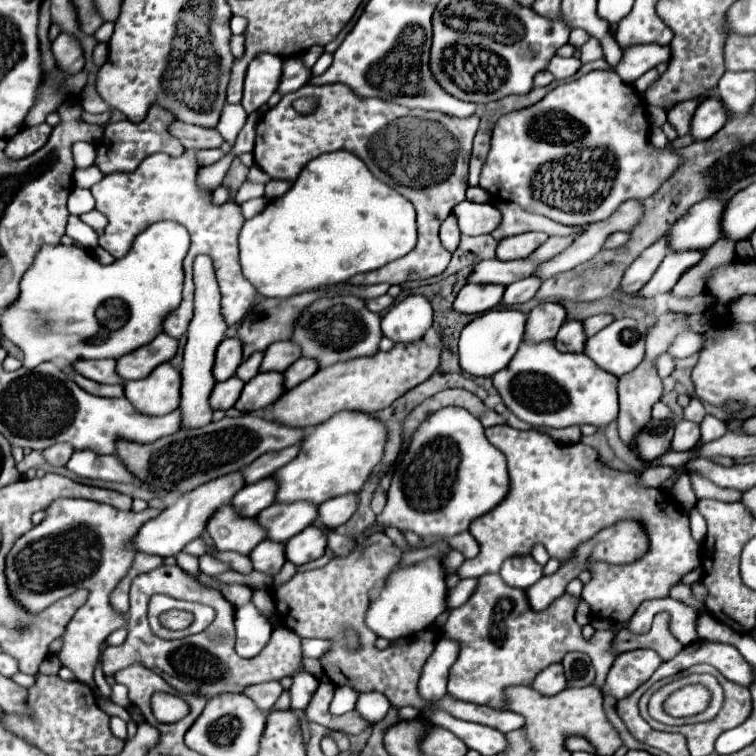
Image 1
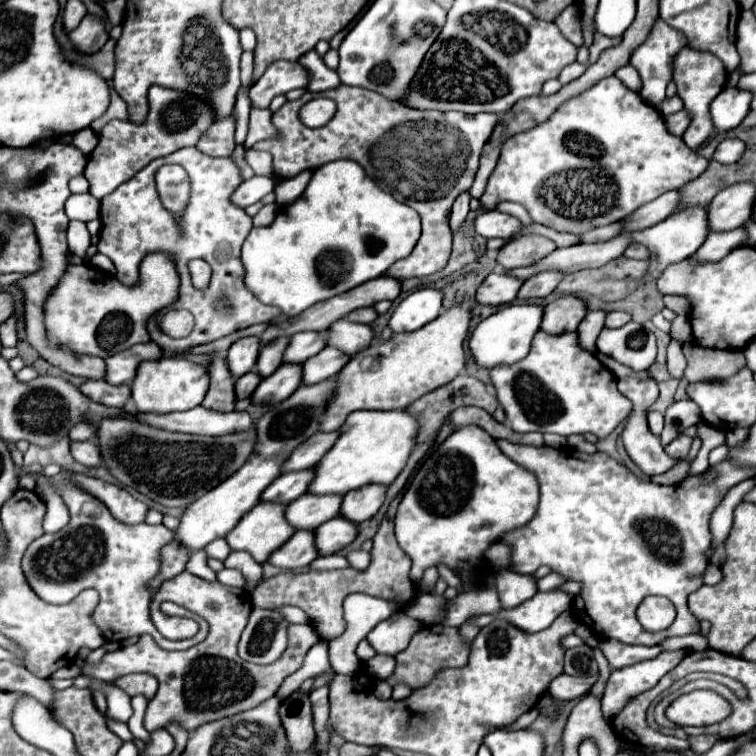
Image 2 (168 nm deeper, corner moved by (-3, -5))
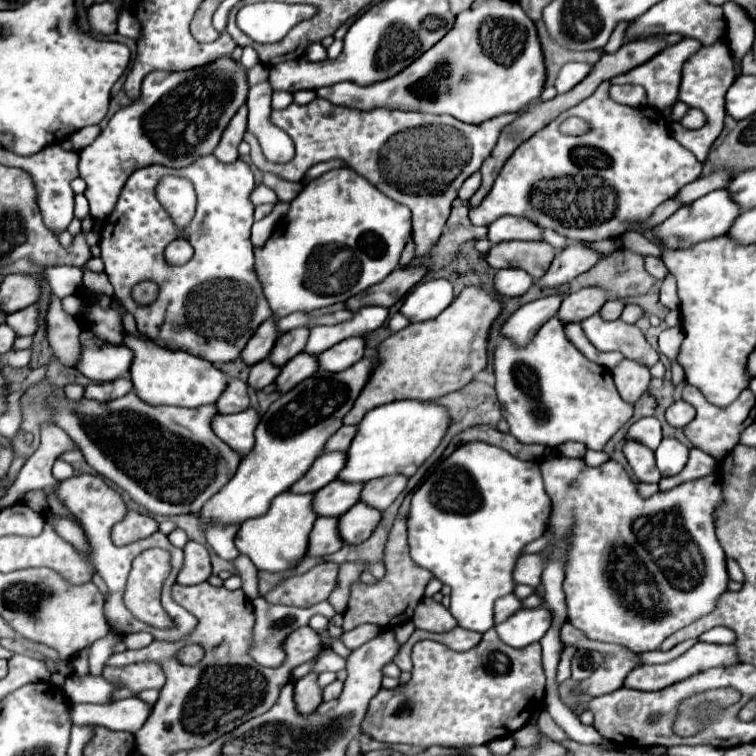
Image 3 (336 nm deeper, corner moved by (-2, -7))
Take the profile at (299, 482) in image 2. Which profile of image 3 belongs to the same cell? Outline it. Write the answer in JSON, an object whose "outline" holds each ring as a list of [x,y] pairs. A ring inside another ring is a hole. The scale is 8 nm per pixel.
{"outline":[[[342,451],[322,453],[314,461],[314,465],[310,467],[310,471],[290,491],[294,491],[294,493],[316,493],[326,483],[330,483],[330,481],[334,481],[338,477],[338,473],[344,469],[346,461],[348,461],[348,457]]]}

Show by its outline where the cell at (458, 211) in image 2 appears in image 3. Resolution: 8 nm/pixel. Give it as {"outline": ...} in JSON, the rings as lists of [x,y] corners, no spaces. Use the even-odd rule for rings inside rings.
{"outline":[[[476,171],[474,175],[470,175],[470,177],[464,181],[458,199],[460,199],[460,201],[468,201],[468,199],[478,191],[478,187],[480,187],[480,171]]]}

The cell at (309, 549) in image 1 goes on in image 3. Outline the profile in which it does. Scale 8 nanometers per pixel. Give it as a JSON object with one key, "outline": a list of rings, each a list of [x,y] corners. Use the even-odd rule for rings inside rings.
{"outline":[[[356,503],[348,513],[340,517],[338,529],[342,531],[344,543],[362,543],[366,541],[376,525],[382,519],[382,511],[376,507],[370,507],[368,503]]]}

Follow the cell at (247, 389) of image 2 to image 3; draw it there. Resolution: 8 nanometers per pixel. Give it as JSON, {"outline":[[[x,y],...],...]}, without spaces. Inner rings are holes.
{"outline":[[[264,359],[264,361],[256,363],[256,365],[252,365],[248,385],[254,387],[254,389],[264,389],[264,387],[272,385],[278,375],[280,375],[280,367],[270,363],[270,359]]]}

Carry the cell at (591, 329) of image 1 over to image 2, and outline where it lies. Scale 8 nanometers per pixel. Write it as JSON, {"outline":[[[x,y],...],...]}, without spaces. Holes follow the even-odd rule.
{"outline":[[[613,311],[613,313],[607,313],[605,317],[605,327],[607,329],[615,329],[615,327],[621,327],[625,323],[631,321],[631,315],[629,313],[623,313],[623,311]]]}

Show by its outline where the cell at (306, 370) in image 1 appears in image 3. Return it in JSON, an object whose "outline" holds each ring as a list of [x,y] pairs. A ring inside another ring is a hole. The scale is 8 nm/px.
{"outline":[[[350,337],[342,343],[336,343],[334,347],[326,349],[322,355],[318,355],[320,369],[330,371],[330,373],[344,371],[364,357],[364,349],[366,349],[364,337]]]}

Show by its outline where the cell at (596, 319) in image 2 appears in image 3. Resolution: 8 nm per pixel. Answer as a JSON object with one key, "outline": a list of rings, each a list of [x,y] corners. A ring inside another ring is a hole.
{"outline":[[[610,299],[610,301],[606,301],[604,303],[604,307],[602,307],[602,317],[604,319],[608,319],[608,321],[614,321],[614,319],[618,319],[620,317],[620,313],[622,313],[622,309],[624,309],[624,301],[620,301],[620,299]]]}

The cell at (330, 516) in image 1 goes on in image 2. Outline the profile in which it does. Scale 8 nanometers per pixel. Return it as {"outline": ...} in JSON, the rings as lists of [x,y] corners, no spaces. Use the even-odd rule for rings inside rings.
{"outline":[[[365,485],[355,491],[349,491],[343,497],[339,515],[347,517],[351,523],[361,523],[371,519],[383,505],[387,485]]]}

